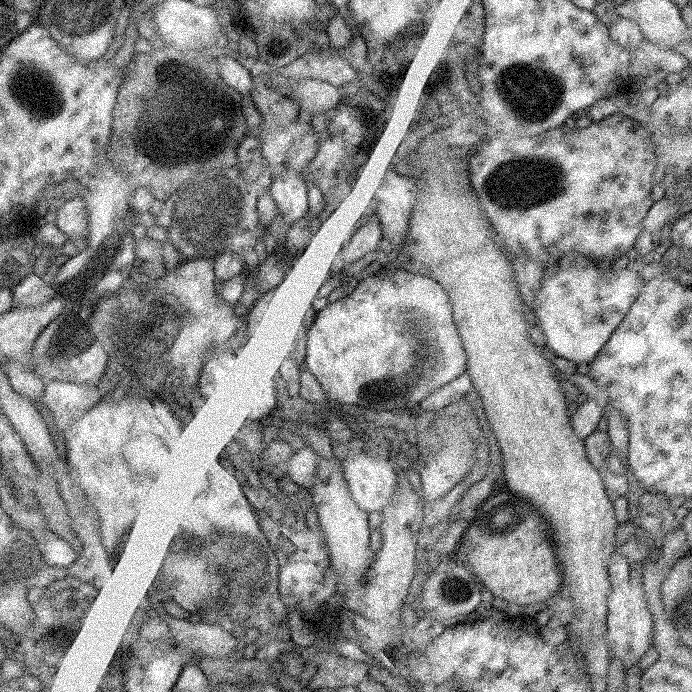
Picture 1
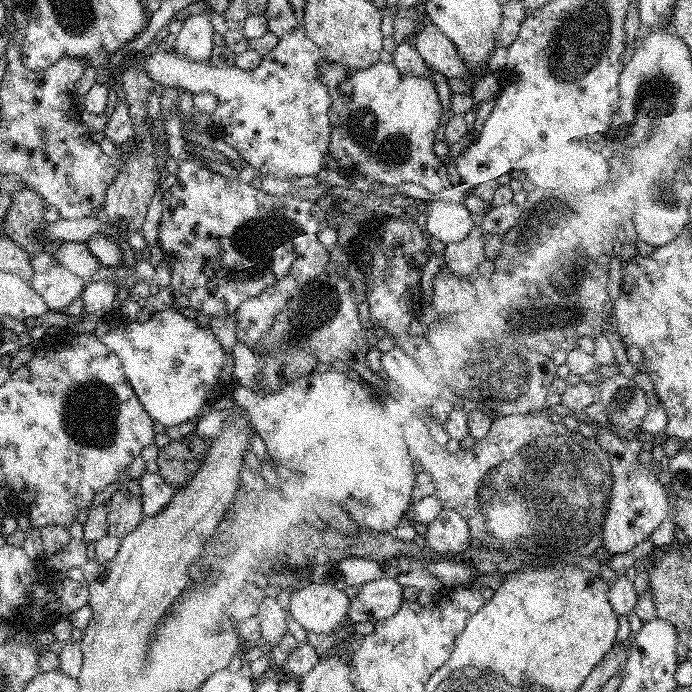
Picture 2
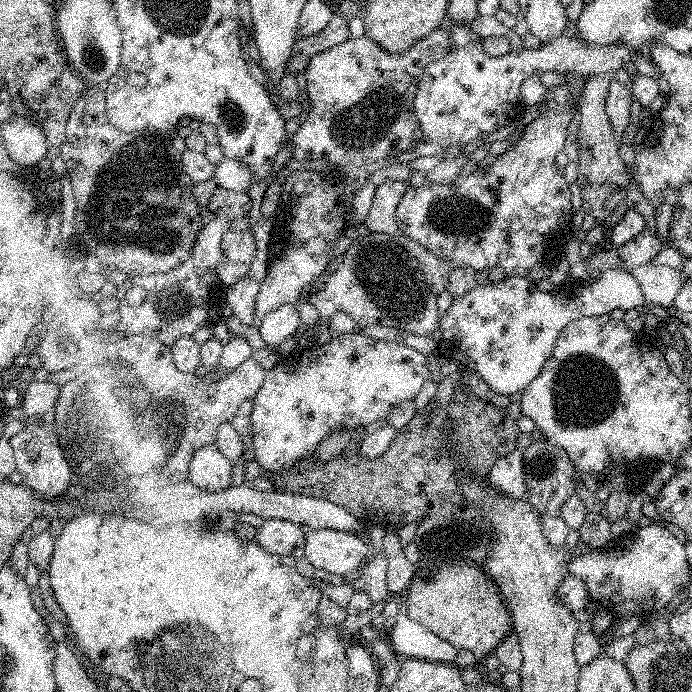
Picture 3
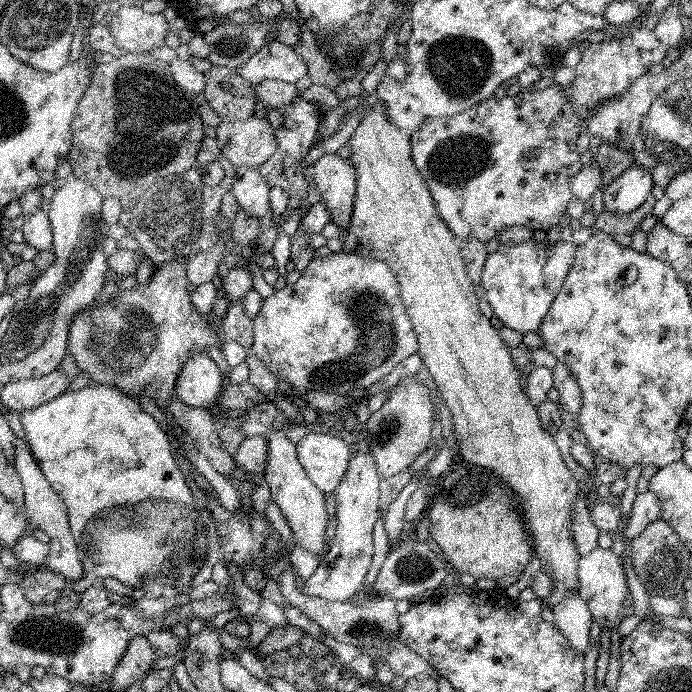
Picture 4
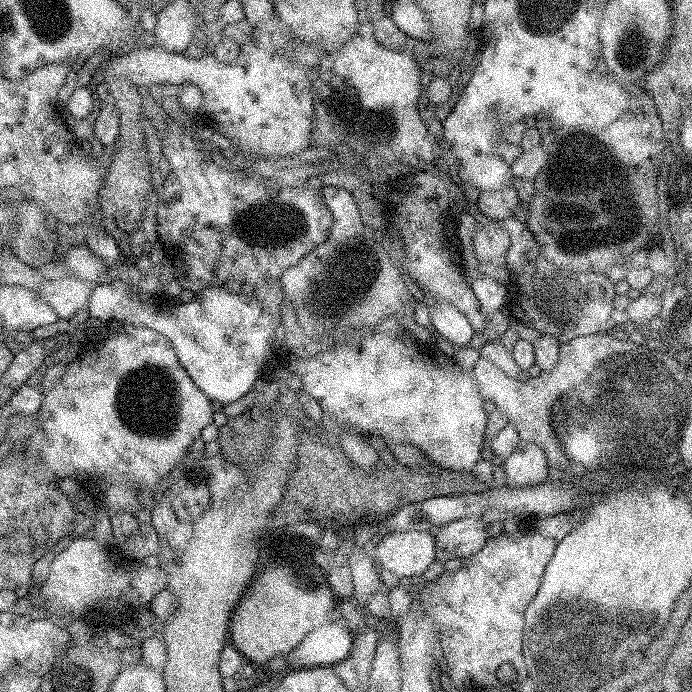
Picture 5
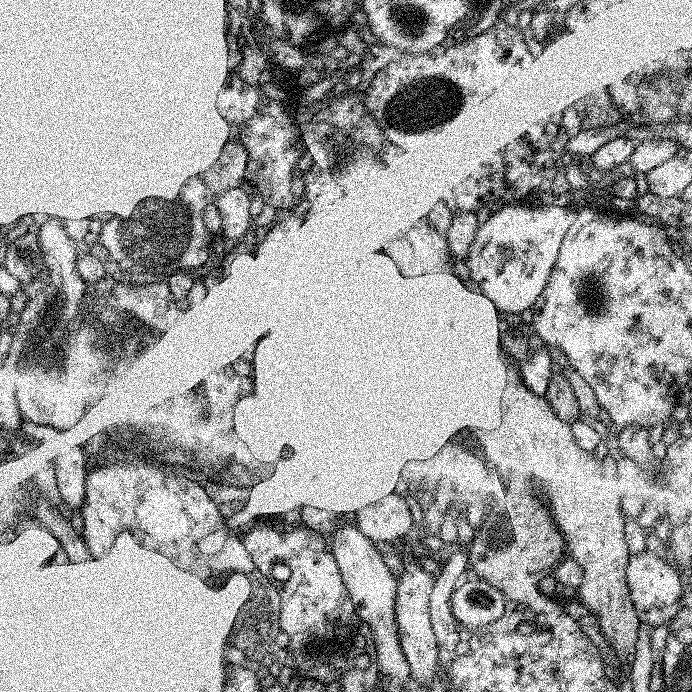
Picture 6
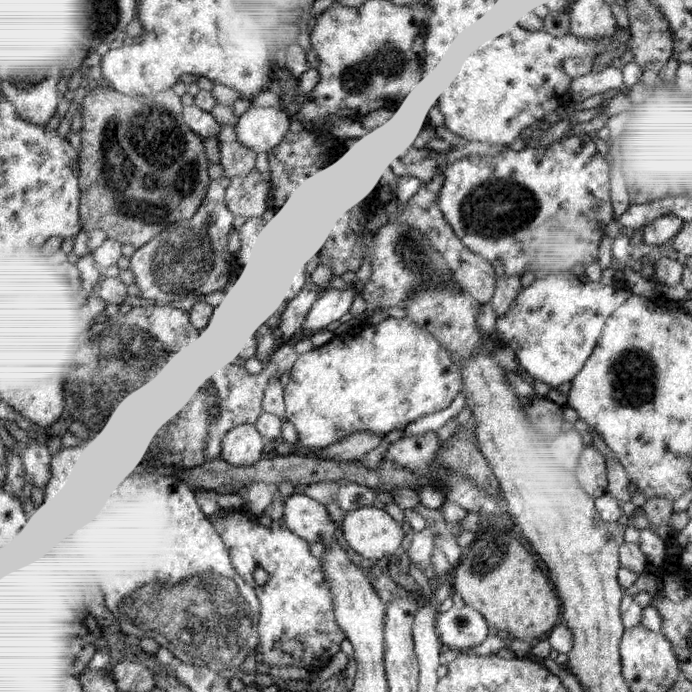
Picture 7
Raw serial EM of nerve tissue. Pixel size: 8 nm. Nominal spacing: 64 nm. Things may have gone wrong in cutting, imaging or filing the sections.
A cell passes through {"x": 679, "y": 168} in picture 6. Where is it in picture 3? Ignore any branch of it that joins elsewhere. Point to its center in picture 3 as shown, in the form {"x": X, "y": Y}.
{"x": 661, "y": 285}

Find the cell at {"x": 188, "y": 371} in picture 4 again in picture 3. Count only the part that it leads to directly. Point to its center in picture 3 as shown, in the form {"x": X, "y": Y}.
{"x": 211, "y": 471}

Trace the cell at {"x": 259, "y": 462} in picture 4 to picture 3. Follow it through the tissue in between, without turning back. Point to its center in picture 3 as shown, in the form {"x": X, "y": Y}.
{"x": 286, "y": 539}

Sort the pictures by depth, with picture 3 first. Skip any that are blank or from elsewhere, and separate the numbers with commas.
3, 5, 2, 7, 6, 1, 4

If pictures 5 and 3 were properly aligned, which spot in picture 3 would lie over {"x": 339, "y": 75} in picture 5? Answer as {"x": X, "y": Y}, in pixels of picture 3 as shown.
{"x": 386, "y": 69}

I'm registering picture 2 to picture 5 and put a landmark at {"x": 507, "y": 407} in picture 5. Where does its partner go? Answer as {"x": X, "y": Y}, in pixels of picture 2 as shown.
{"x": 435, "y": 476}

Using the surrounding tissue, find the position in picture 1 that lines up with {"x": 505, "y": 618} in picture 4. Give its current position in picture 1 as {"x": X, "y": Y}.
{"x": 534, "y": 643}

